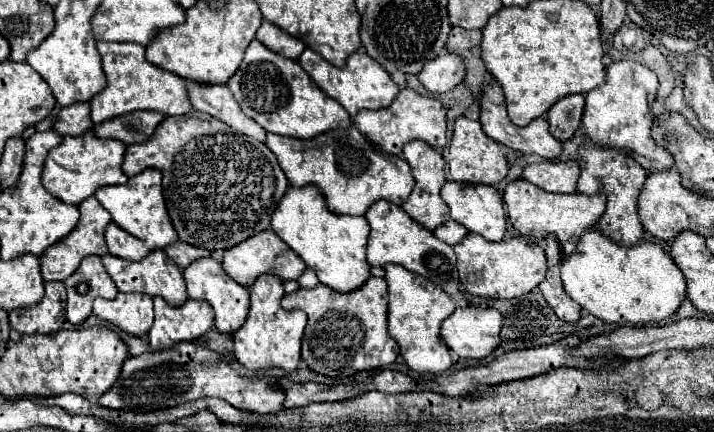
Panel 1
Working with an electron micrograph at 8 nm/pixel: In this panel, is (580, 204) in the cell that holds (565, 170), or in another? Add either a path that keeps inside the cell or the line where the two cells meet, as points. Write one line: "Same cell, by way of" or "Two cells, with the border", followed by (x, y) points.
Two cells, with the border (521, 178), (548, 192), (560, 194), (575, 194), (578, 192)

